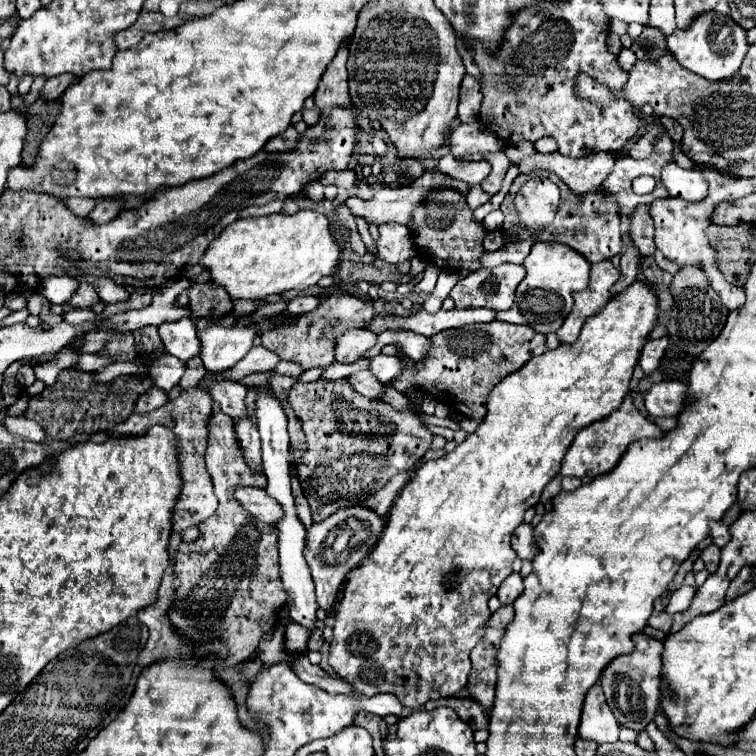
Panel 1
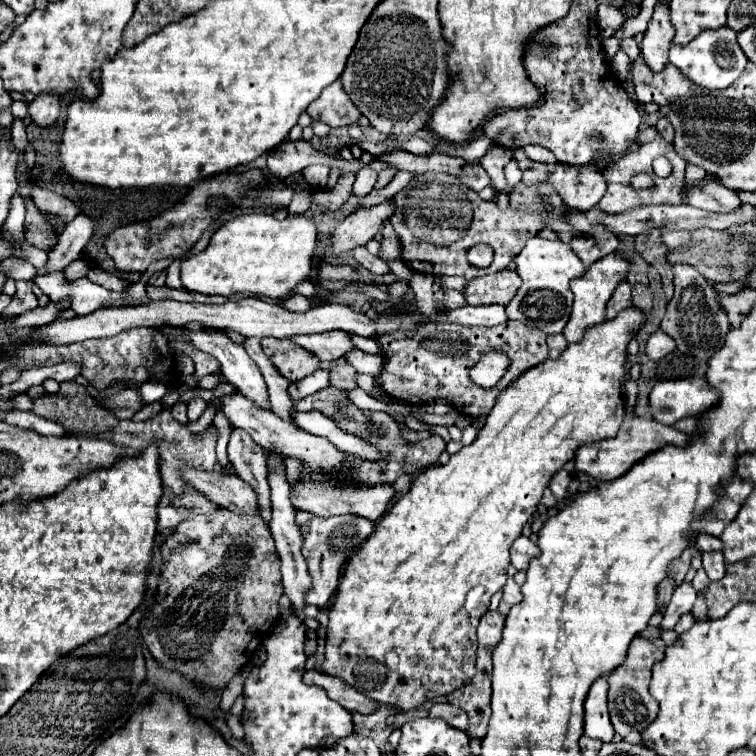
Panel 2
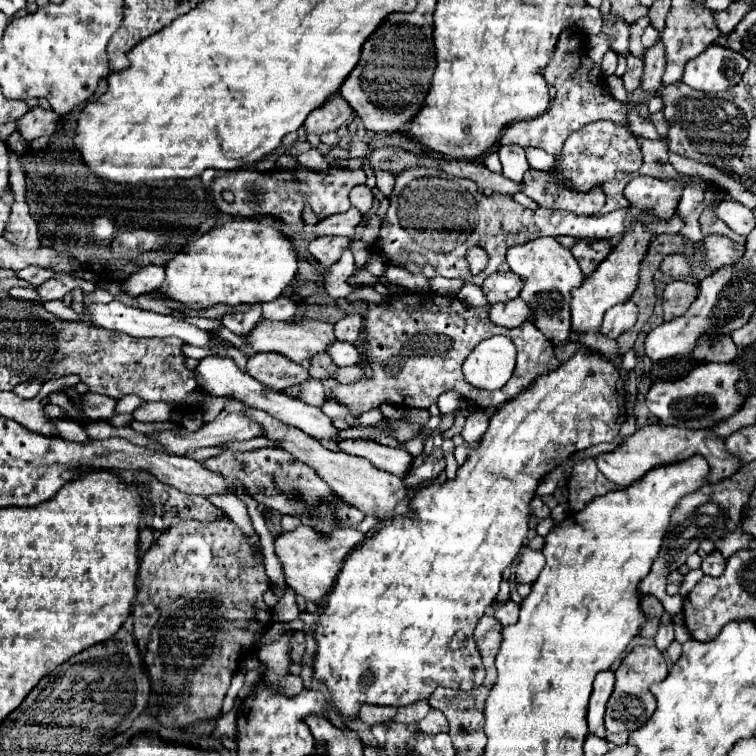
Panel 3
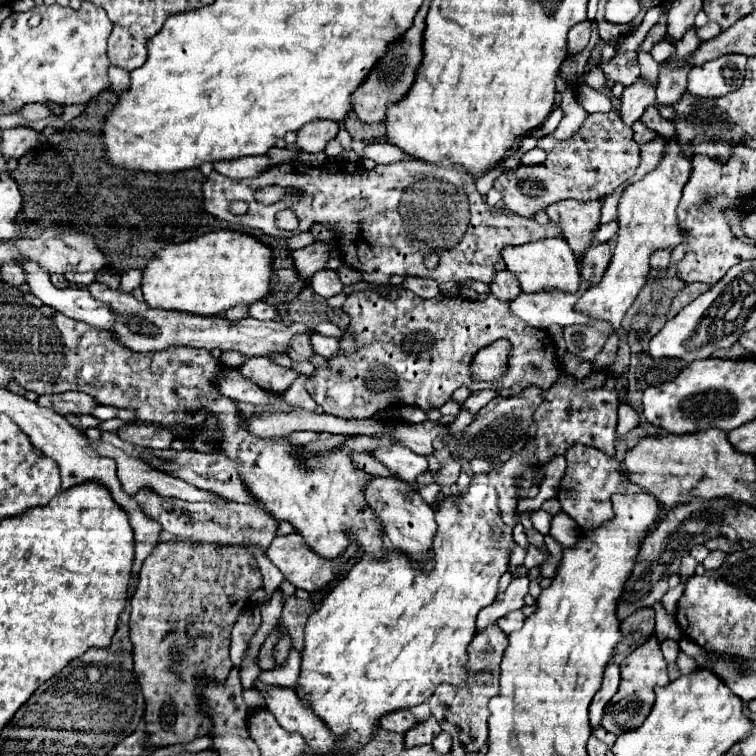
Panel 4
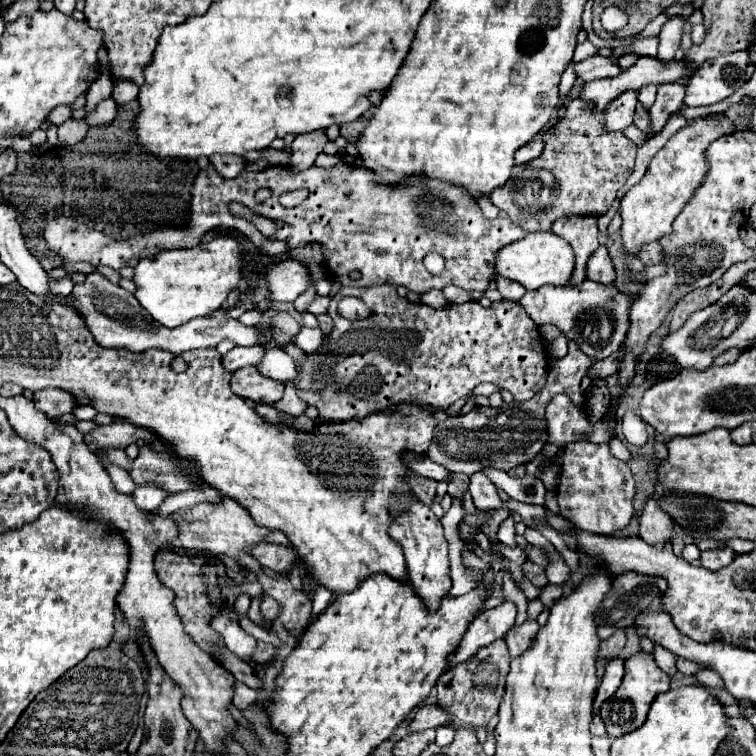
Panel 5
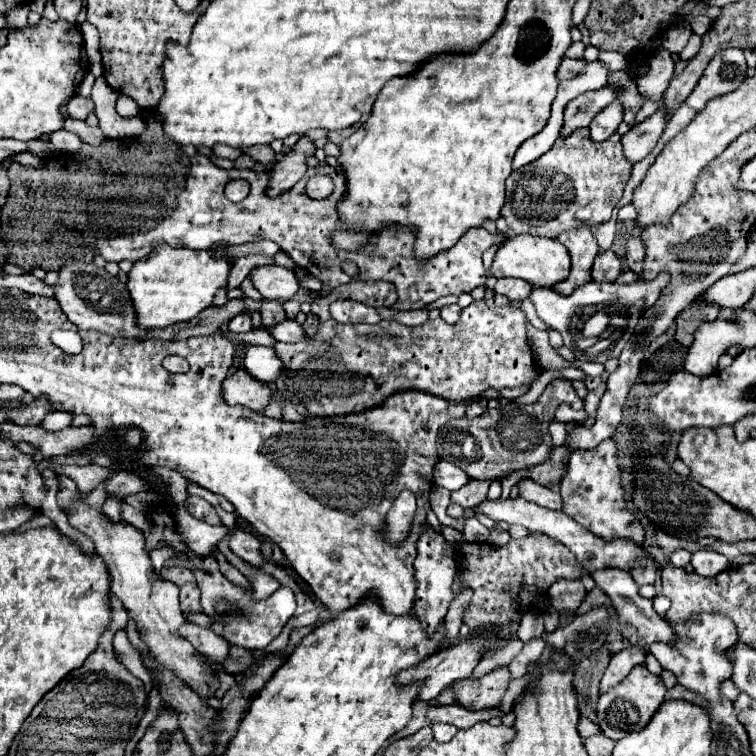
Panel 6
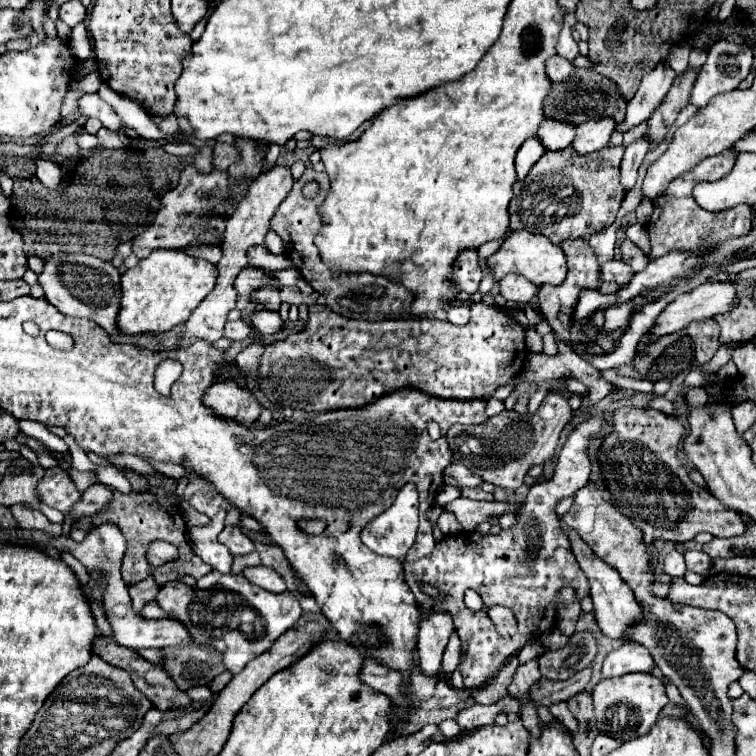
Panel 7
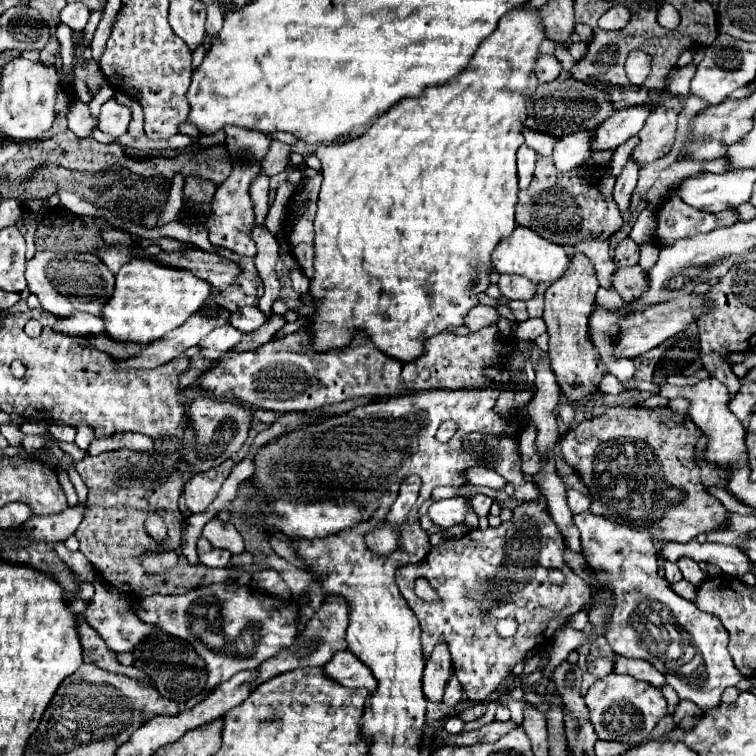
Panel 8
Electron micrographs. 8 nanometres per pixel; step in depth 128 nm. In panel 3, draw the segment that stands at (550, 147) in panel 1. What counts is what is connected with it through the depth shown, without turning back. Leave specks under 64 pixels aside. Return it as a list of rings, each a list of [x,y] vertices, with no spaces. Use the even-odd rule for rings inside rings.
[[[528,148],[526,156],[532,170],[550,170],[554,164],[554,156],[548,156],[544,150],[538,148]]]

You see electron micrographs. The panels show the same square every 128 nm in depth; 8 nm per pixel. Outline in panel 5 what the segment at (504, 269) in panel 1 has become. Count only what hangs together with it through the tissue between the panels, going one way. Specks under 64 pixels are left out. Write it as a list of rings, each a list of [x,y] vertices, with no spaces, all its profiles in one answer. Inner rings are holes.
[[[498,276],[496,284],[498,284],[498,292],[500,292],[506,300],[512,300],[512,302],[518,302],[520,296],[524,296],[524,292],[526,292],[526,288],[524,288],[520,282],[512,282],[512,280],[508,280],[508,278],[500,278],[500,276]]]

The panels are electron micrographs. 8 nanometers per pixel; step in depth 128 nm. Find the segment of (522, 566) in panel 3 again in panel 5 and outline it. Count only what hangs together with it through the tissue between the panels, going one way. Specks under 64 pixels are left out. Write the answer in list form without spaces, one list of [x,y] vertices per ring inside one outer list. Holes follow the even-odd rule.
[[[504,602],[492,610],[486,610],[480,616],[476,616],[472,620],[472,624],[468,626],[456,652],[452,652],[452,656],[448,656],[448,668],[454,668],[456,664],[470,660],[486,644],[492,644],[494,640],[504,638],[504,632],[512,630],[514,620],[516,620],[514,602]]]

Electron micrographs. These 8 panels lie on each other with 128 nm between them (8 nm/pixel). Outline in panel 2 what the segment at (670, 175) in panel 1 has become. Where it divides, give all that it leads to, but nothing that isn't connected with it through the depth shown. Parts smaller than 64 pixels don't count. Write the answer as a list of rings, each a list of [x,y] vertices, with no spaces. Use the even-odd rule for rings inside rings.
[[[706,180],[704,186],[692,186],[682,192],[682,198],[686,204],[708,210],[708,212],[734,212],[740,208],[740,198],[734,190],[722,186],[718,180]]]

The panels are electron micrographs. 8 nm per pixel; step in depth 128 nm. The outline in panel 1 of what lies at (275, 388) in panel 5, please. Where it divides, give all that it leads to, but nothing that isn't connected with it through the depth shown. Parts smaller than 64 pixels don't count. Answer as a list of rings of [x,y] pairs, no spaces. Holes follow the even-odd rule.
[[[332,294],[320,306],[310,312],[300,316],[300,320],[290,322],[286,328],[278,328],[272,332],[264,332],[262,346],[276,352],[282,360],[286,362],[296,362],[302,366],[302,370],[310,368],[326,368],[334,362],[334,338],[350,328],[362,328],[366,322],[370,322],[374,316],[372,302],[364,302],[356,296],[350,294]]]

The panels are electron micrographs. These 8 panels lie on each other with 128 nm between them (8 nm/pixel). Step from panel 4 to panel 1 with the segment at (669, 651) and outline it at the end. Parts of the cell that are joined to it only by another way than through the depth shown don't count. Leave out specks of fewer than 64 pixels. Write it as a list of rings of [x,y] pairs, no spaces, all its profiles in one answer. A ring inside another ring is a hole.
[[[684,584],[682,588],[678,588],[678,590],[672,594],[666,612],[672,616],[672,614],[676,614],[676,612],[688,610],[688,604],[692,604],[692,596],[694,596],[694,594],[696,594],[696,588]]]

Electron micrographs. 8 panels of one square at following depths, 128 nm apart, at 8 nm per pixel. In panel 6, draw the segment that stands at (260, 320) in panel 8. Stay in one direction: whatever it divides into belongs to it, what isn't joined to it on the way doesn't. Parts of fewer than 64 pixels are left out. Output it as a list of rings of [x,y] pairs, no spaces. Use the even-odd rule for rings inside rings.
[[[284,320],[284,322],[278,322],[270,328],[266,328],[268,334],[278,340],[278,342],[298,342],[300,338],[304,338],[304,332],[302,332],[302,326],[296,324],[294,320]]]

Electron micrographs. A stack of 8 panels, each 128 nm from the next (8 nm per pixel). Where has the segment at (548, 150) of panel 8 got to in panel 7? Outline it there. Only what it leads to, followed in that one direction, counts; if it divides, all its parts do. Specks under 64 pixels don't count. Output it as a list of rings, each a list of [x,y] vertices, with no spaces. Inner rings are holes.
[[[544,120],[544,124],[540,124],[540,128],[536,130],[536,138],[544,144],[546,150],[558,152],[558,150],[564,150],[566,146],[572,144],[574,132],[576,132],[576,128],[566,122]]]

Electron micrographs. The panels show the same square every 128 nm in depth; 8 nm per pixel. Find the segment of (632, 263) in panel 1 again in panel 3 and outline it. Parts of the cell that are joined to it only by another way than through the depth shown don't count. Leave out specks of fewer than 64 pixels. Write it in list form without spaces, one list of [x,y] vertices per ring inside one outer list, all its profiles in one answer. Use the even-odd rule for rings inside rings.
[[[624,302],[624,304],[612,306],[604,314],[604,320],[600,324],[600,334],[608,336],[608,338],[618,338],[622,332],[626,332],[628,328],[632,328],[636,324],[636,316],[638,316],[638,308],[634,302]]]

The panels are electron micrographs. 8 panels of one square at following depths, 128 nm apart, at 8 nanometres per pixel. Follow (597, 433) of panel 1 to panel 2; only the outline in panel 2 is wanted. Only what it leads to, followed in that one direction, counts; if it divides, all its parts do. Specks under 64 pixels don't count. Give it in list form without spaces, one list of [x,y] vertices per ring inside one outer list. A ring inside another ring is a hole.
[[[627,380],[624,383],[624,399],[628,399],[625,402],[626,415],[624,422],[620,426],[620,432],[616,438],[610,438],[610,440],[602,440],[602,442],[596,442],[596,444],[586,444],[584,448],[578,450],[574,462],[576,462],[576,470],[578,472],[586,472],[590,474],[592,478],[600,480],[600,482],[610,482],[610,480],[616,480],[622,476],[622,472],[628,472],[636,462],[640,462],[642,458],[646,458],[648,454],[664,448],[666,444],[674,444],[674,446],[686,446],[690,436],[686,436],[684,432],[676,430],[674,426],[664,426],[660,422],[654,422],[654,420],[644,420],[644,418],[638,418],[634,414],[634,407],[638,396],[638,386],[636,381]]]

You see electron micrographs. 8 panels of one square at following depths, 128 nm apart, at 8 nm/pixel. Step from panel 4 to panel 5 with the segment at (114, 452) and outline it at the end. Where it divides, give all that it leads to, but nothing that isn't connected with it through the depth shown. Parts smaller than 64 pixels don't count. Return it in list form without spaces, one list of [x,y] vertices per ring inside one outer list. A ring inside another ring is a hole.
[[[146,484],[146,486],[140,486],[132,492],[134,500],[136,500],[136,506],[140,506],[140,510],[144,512],[154,512],[154,508],[158,508],[170,494],[162,488],[158,488],[156,484]]]

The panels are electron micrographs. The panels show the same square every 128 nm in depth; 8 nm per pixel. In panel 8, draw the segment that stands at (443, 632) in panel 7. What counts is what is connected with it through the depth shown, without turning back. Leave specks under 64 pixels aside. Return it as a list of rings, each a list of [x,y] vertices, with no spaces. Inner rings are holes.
[[[438,644],[430,656],[430,660],[426,660],[426,668],[424,668],[424,694],[430,702],[442,702],[444,696],[444,688],[450,680],[452,674],[452,664],[450,664],[450,654],[448,654],[448,646],[446,644]]]

